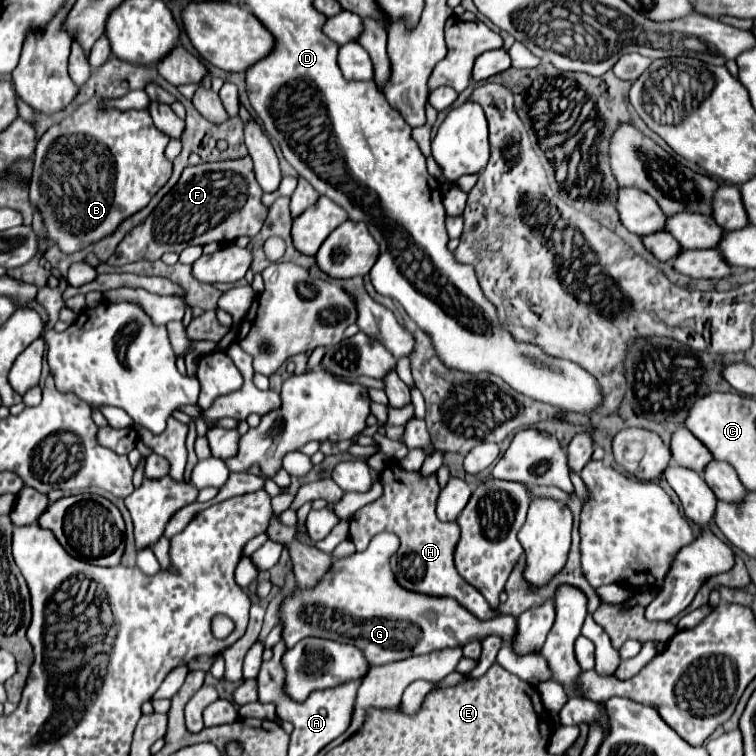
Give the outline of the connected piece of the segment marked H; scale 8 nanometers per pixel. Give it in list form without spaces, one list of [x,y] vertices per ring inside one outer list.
[[[389,461],[379,475],[379,483],[383,485],[383,495],[377,501],[361,507],[351,517],[349,537],[355,543],[357,551],[365,551],[369,541],[377,535],[377,531],[393,531],[401,539],[401,547],[391,559],[391,567],[395,571],[397,581],[405,589],[427,595],[453,597],[475,617],[483,621],[493,619],[497,611],[491,611],[483,595],[479,595],[479,591],[475,591],[475,587],[463,581],[463,577],[455,571],[453,551],[455,543],[459,541],[459,523],[457,521],[443,523],[435,515],[437,493],[441,491],[437,483],[437,473],[421,475],[421,471],[403,469],[399,461]]]

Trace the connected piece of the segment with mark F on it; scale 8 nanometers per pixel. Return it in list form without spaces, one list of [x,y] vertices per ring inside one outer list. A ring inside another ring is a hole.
[[[249,155],[243,159],[185,167],[177,185],[161,199],[161,203],[141,225],[133,227],[123,237],[107,263],[121,267],[143,259],[157,261],[163,253],[181,253],[189,245],[207,245],[211,241],[227,243],[241,235],[255,237],[261,231],[269,211],[269,207],[261,203],[261,197],[263,189],[255,179],[253,161]]]

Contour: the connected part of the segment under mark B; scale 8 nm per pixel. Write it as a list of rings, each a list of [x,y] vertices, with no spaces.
[[[95,99],[81,105],[59,125],[49,127],[37,141],[33,177],[29,185],[31,203],[41,211],[49,239],[55,241],[63,253],[81,251],[89,243],[113,233],[125,217],[143,209],[171,177],[173,165],[163,155],[167,143],[169,137],[153,125],[149,111],[97,111]]]

